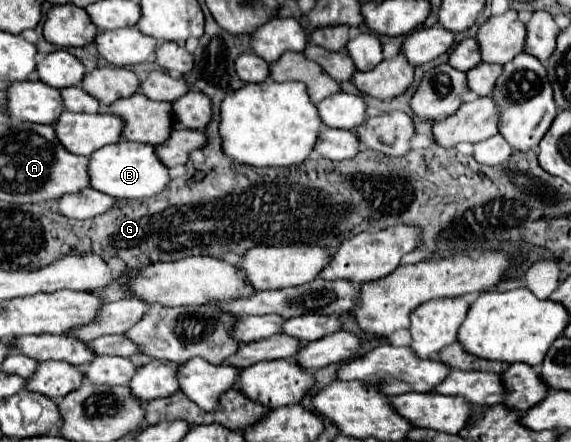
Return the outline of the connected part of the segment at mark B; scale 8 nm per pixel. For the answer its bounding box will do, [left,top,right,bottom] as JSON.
[88,140,170,200]

